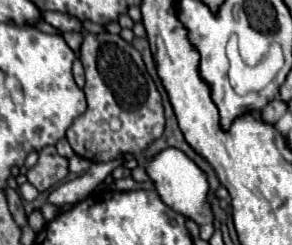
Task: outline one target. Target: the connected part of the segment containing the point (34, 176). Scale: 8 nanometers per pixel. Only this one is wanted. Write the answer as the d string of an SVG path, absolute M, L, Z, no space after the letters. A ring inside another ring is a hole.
M54 146L42 148L36 166L28 170L28 182L38 192L52 188L56 182L62 182L66 176L68 176L68 158L60 156Z

